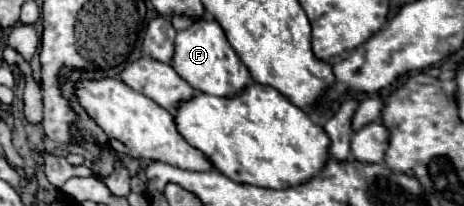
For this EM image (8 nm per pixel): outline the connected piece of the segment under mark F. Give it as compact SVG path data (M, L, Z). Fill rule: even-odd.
M200 19L184 31L176 33L172 69L186 81L194 91L202 91L218 97L232 97L240 93L254 79L246 65L240 61L232 45L226 41L222 27L214 19Z

